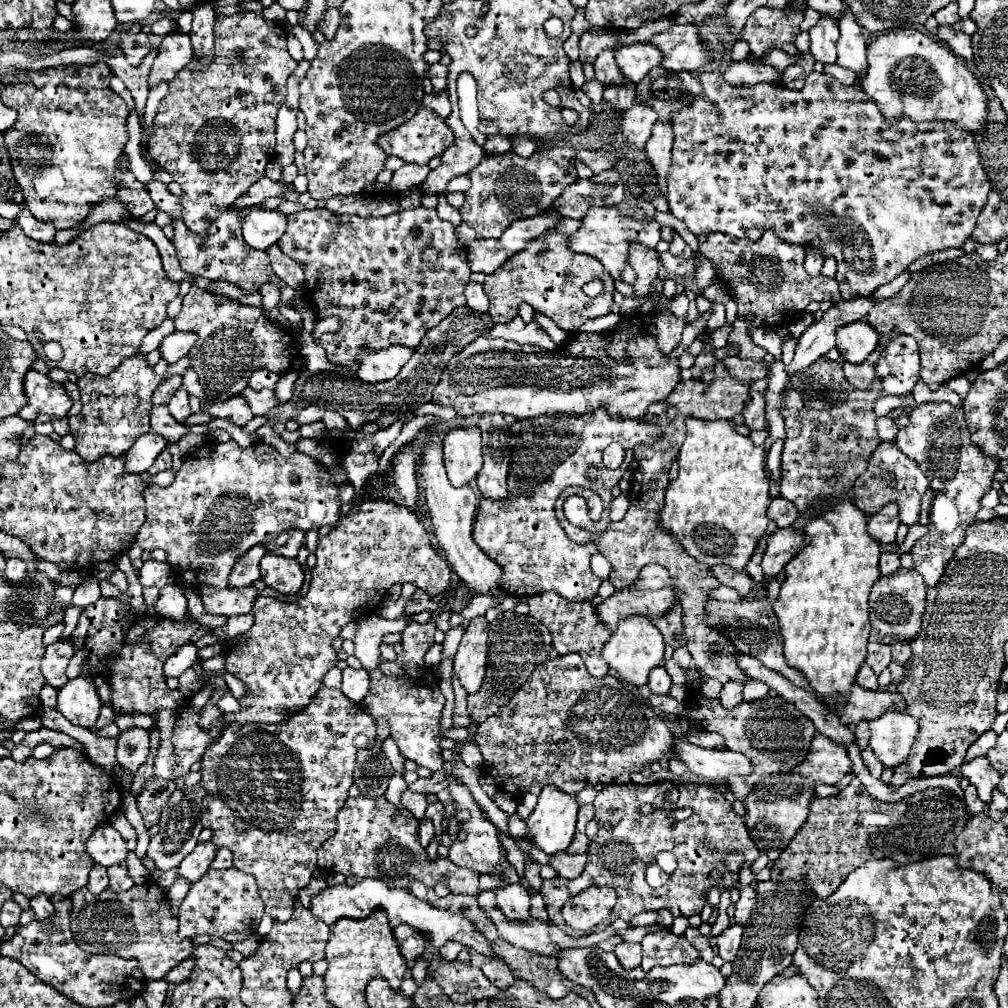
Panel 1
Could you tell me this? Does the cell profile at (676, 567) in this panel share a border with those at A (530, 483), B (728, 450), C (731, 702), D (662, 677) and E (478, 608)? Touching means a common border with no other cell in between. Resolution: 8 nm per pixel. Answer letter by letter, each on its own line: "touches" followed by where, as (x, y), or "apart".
A: touches (578, 542)
B: touches (676, 535)
C: touches (734, 681)
D: apart
E: apart

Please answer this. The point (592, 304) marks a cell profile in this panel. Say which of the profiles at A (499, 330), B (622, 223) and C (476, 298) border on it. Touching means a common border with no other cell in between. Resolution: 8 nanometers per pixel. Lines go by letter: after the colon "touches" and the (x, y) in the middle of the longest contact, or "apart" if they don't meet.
A: touches (506, 323)
B: touches (592, 257)
C: touches (486, 297)

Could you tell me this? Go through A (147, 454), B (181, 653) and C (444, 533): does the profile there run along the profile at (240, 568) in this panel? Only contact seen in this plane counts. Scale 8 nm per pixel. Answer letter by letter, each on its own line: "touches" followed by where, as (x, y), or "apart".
A: apart
B: apart
C: apart

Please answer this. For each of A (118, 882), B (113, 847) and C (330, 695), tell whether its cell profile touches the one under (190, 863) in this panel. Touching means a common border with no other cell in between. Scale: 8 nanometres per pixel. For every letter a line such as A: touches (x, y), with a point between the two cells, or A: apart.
A: apart
B: apart
C: touches (213, 844)

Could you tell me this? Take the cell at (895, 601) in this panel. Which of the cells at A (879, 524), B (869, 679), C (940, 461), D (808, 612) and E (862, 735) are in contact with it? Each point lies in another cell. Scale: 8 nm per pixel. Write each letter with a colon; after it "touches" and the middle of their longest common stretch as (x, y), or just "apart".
A: apart
B: apart
C: touches (921, 577)
D: touches (869, 607)
E: apart

